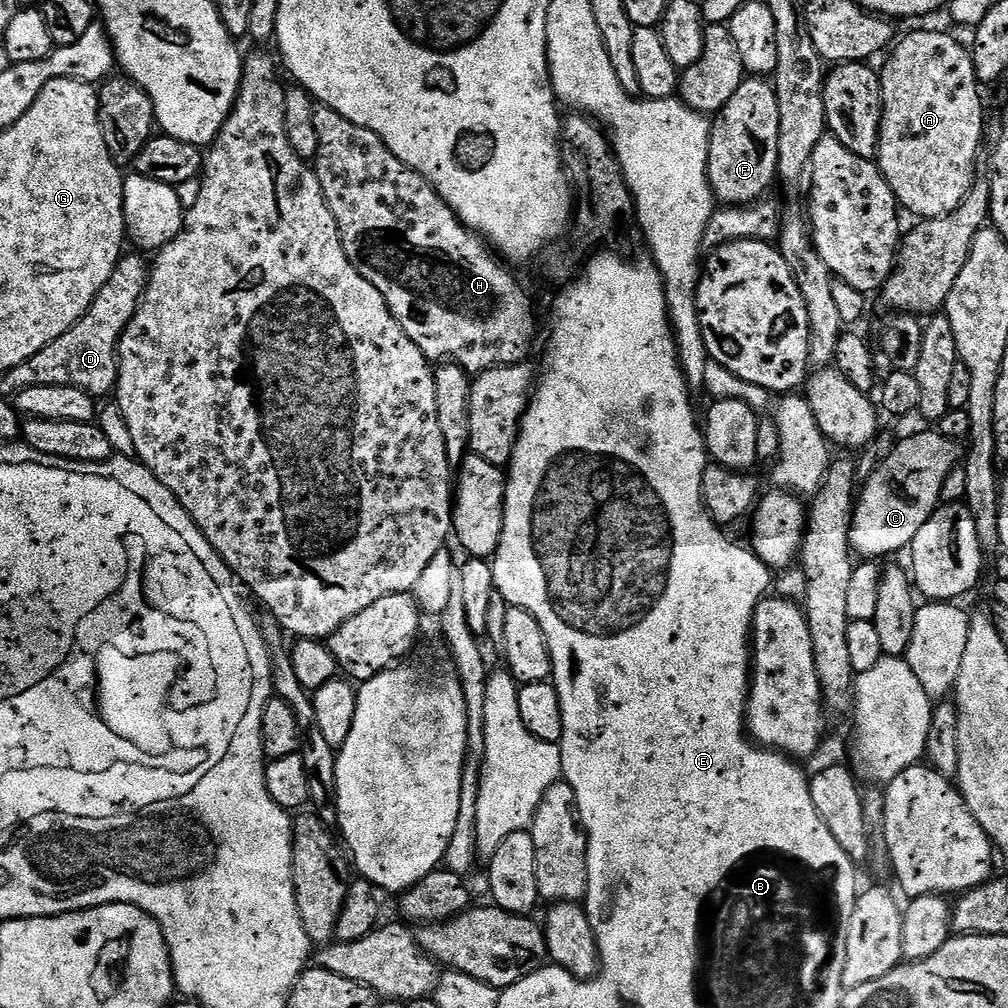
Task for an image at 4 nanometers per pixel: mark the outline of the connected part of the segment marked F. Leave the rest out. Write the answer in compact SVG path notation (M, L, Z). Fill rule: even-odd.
M749 75L712 120L708 181L713 197L721 205L755 204L769 195L768 187L778 180L779 134L775 83L768 78Z

